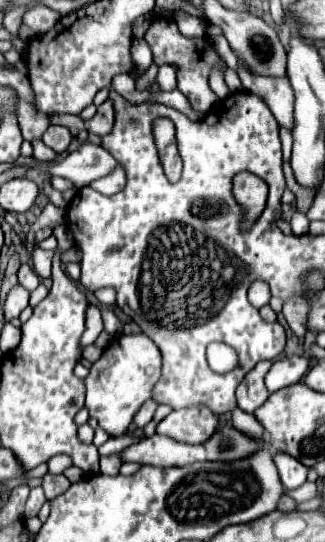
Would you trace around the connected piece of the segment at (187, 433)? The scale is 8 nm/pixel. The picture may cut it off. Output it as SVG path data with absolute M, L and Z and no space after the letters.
M185 407L171 411L159 425L159 435L169 435L185 443L201 443L217 429L217 415L205 407Z

